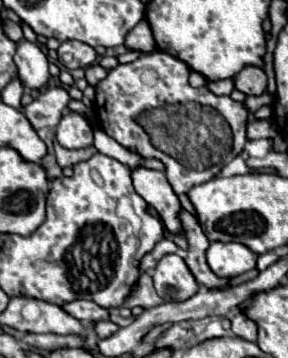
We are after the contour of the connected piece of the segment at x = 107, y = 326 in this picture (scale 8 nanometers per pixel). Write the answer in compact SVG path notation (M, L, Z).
M98 321L98 323L96 323L96 333L98 333L100 339L106 339L108 335L116 333L118 329L120 329L120 327L118 327L116 323L112 323L112 321L102 321L102 323Z

